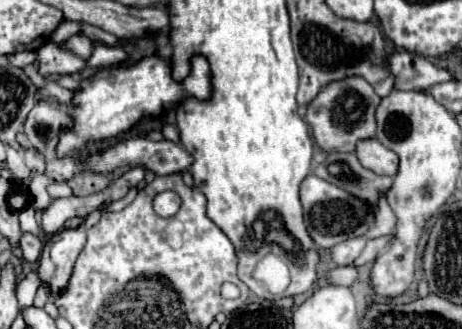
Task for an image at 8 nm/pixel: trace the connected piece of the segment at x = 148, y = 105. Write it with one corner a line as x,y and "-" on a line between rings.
145,57
139,63
121,65
101,69
93,77
81,81
81,89
75,93
73,105
63,107
75,119
75,127
61,133
61,141
57,145
57,155
67,155
75,151
83,151
89,141
117,137
125,133
143,117
159,117
163,109
171,107
171,103
183,101
183,97
193,95
197,99
207,99
211,95
211,71
205,57
195,57
191,61
193,69
183,83
177,83
171,77
171,65
159,57

